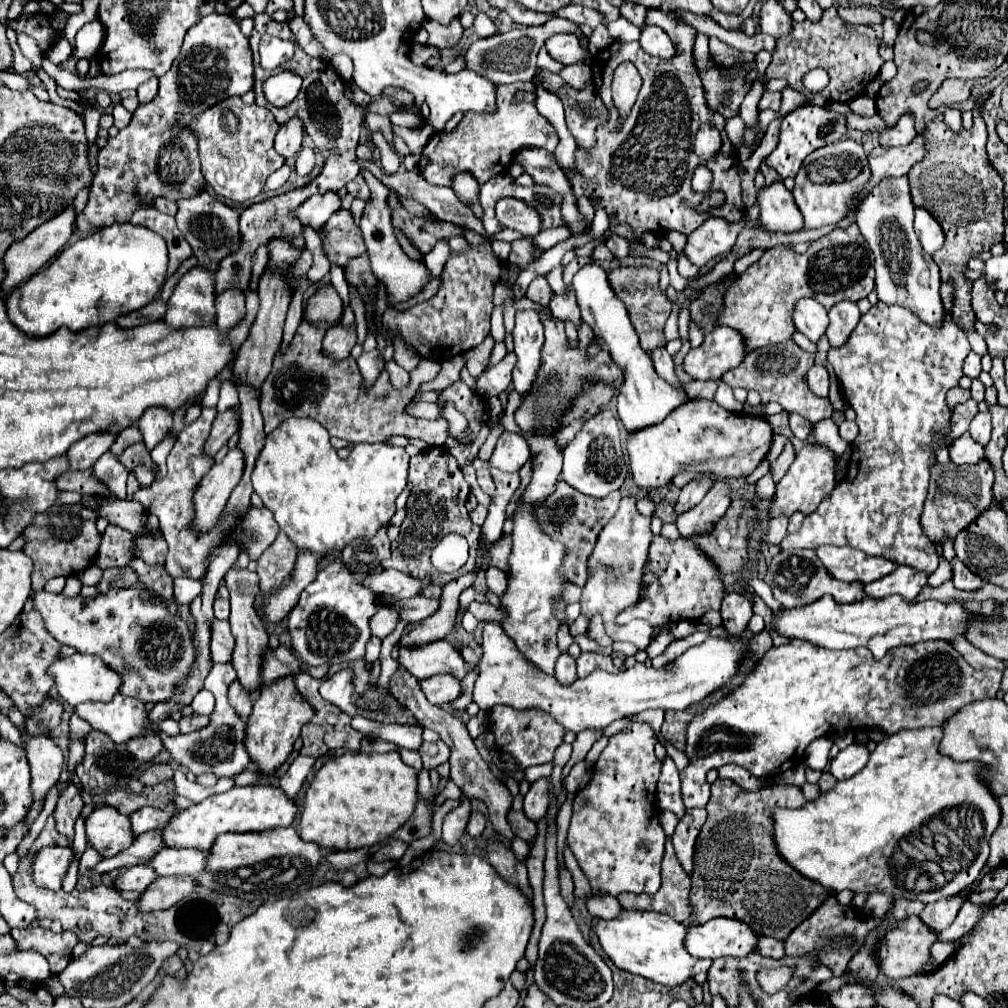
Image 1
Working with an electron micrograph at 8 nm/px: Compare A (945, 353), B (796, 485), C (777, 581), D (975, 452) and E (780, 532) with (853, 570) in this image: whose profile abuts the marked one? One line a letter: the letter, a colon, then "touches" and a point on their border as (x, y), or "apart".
A: touches (861, 551)
B: apart
C: touches (833, 575)
D: apart
E: apart

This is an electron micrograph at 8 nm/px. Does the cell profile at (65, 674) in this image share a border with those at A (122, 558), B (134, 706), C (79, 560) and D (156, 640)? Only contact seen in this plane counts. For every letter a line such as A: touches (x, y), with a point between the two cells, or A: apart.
A: apart
B: touches (97, 701)
C: apart
D: touches (105, 664)

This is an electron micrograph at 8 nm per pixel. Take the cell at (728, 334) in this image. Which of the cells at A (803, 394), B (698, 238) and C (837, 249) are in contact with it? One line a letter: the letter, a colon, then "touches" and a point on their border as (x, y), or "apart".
A: touches (737, 365)
B: apart
C: touches (738, 331)

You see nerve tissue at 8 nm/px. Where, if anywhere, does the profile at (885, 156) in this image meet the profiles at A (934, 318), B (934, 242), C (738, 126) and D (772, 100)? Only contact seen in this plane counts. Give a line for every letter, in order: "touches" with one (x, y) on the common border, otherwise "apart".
A: touches (883, 180)
B: apart
C: apart
D: apart

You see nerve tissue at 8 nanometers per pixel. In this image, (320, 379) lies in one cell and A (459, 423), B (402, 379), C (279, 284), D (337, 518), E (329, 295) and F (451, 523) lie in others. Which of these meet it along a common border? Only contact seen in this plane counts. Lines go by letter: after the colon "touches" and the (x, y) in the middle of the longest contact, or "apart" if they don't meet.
A: touches (448, 424)
B: touches (392, 384)
C: touches (269, 373)
D: touches (302, 417)
E: touches (315, 324)
F: touches (436, 446)

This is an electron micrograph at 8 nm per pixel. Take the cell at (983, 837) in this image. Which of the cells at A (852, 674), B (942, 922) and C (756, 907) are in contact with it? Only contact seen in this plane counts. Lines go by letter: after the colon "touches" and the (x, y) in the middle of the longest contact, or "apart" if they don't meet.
A: touches (914, 728)
B: touches (948, 895)
C: touches (784, 857)

